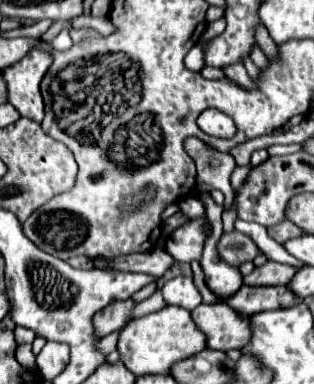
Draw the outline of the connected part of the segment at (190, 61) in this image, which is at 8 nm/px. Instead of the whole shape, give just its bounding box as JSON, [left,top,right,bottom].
[185,43,205,71]

